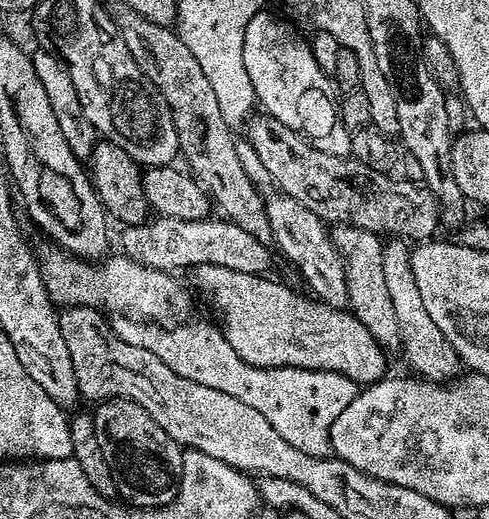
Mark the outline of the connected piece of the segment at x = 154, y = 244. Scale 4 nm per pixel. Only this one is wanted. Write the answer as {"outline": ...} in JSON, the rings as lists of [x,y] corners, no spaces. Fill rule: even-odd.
{"outline":[[[165,216],[142,222],[138,226],[127,226],[121,232],[121,253],[135,258],[140,264],[157,270],[182,272],[196,264],[220,264],[224,268],[236,268],[236,272],[265,275],[270,266],[271,247],[256,240],[236,224],[225,220],[176,220]],[[182,270],[182,271],[178,271]]]}

